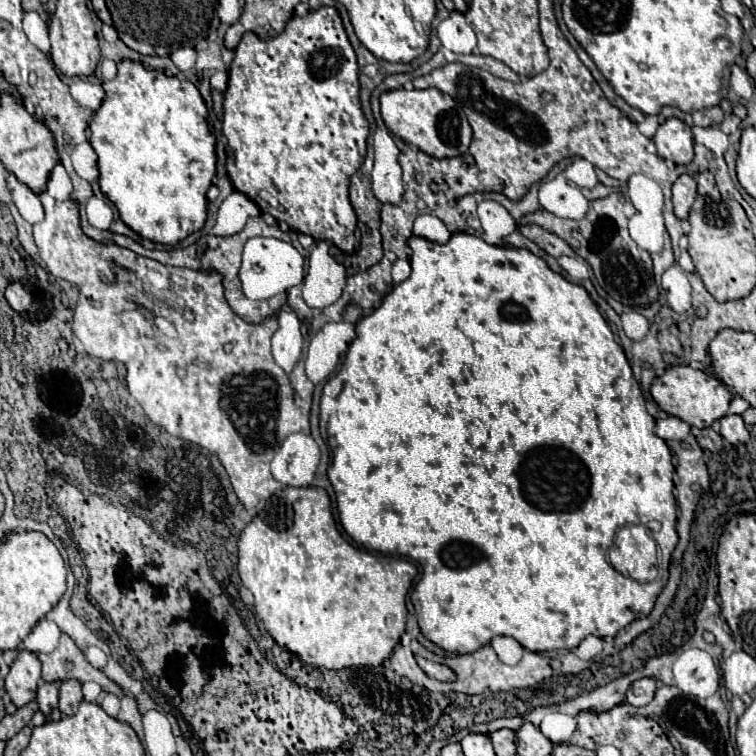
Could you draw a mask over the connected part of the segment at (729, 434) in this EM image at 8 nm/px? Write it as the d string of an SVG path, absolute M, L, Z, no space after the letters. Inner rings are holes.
M725 415L723 419L719 419L719 425L721 425L719 433L725 441L729 441L733 445L749 441L749 429L741 415Z

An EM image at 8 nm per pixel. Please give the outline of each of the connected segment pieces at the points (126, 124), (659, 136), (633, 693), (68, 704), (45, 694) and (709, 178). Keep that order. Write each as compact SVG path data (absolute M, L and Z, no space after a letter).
M125 59L117 65L119 73L115 79L111 81L105 81L103 83L103 89L105 89L105 101L101 103L101 107L97 109L95 117L91 119L91 145L97 153L97 165L99 165L99 185L101 185L101 191L117 205L119 209L119 215L123 219L125 225L129 225L133 231L137 231L141 237L145 239L151 239L155 243L163 243L163 245L175 245L179 243L181 239L185 239L187 235L191 235L193 231L199 231L203 225L205 225L205 219L207 219L207 191L211 187L211 181L215 177L215 165L217 165L217 153L215 153L215 145L217 145L217 139L215 135L211 133L209 129L209 111L205 107L205 101L199 93L199 89L187 81L187 79L177 79L175 75L165 75L163 71L155 71L155 69L145 69L139 61L131 61L131 59Z
M671 117L663 125L659 125L653 141L657 145L657 153L677 165L687 165L695 157L691 127L681 119Z
M655 677L637 679L637 681L629 687L627 697L625 697L625 703L631 703L631 705L635 705L635 707L647 705L647 703L653 701L655 689L657 689L657 679L655 679Z
M65 679L59 687L59 709L63 715L77 713L79 705L83 701L81 683L77 679Z
M41 681L39 691L37 691L37 703L39 703L39 709L47 715L51 713L51 709L57 707L57 687L55 687L55 683Z
M703 171L703 173L699 173L697 175L697 191L701 193L701 195L707 195L707 193L711 193L713 189L715 189L715 177L709 173L709 171Z

